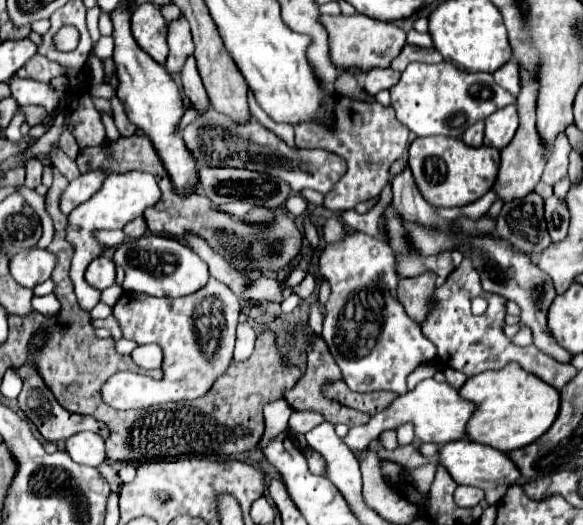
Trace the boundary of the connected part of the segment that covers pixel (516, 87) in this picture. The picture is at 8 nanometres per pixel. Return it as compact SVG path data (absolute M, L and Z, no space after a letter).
M510 59L504 67L500 67L496 73L494 73L494 79L500 87L504 87L506 91L510 91L514 97L518 97L520 93L520 69L518 69L518 63L514 59Z

